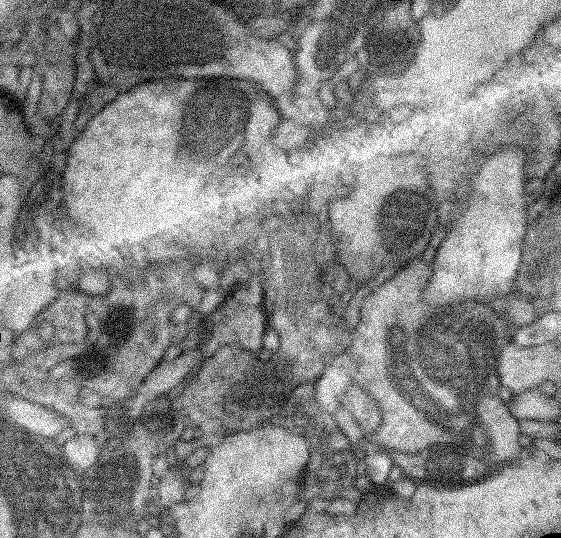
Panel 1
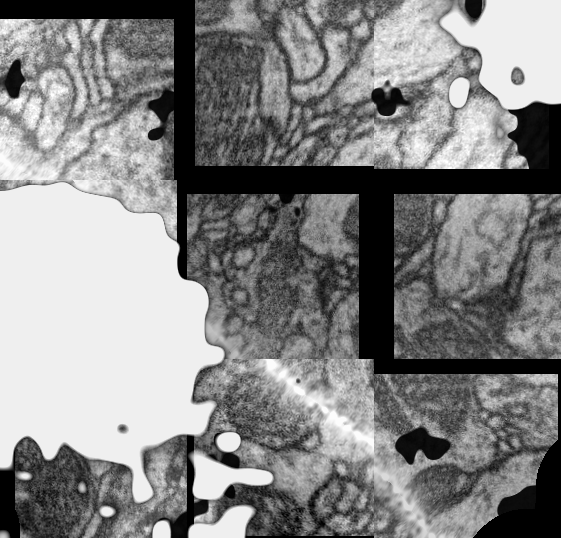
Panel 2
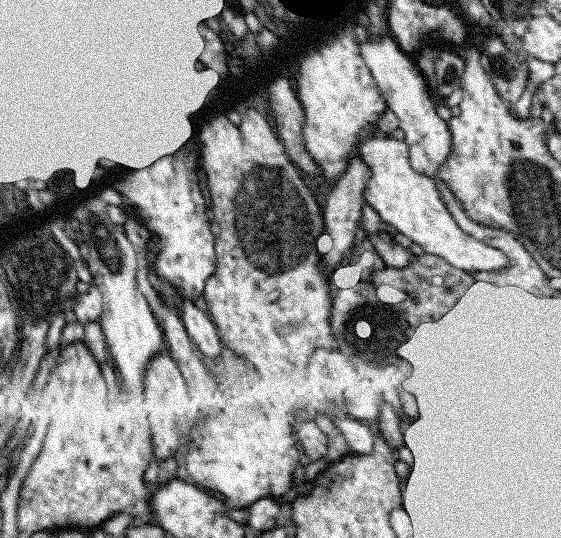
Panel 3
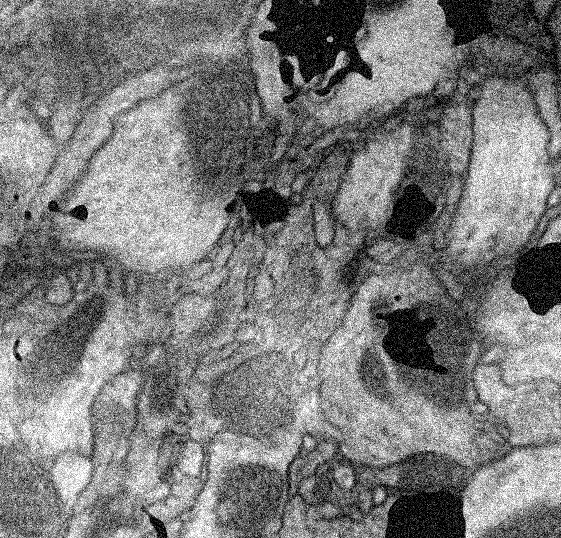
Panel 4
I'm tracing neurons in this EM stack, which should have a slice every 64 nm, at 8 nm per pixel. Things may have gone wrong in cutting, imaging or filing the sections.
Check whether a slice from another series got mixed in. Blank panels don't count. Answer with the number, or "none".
3

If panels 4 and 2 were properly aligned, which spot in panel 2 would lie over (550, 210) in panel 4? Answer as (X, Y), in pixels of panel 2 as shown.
(530, 233)

